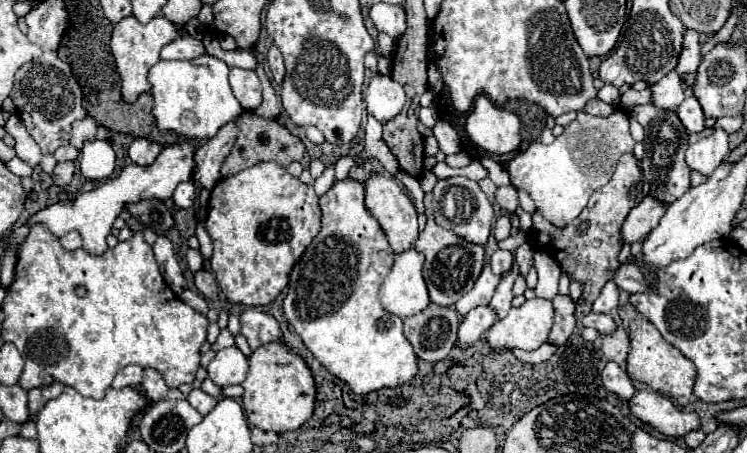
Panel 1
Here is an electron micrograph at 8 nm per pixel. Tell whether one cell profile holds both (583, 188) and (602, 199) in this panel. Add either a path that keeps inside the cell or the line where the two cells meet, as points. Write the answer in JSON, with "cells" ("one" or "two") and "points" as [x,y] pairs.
{"cells":"two","points":[[567,225],[585,209],[593,192],[602,188],[611,180],[619,163]]}

